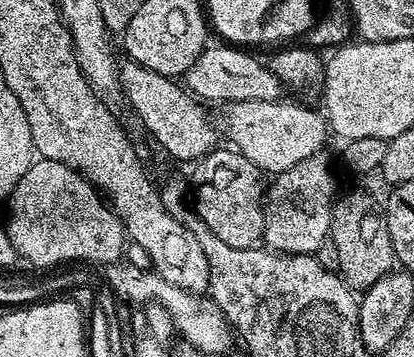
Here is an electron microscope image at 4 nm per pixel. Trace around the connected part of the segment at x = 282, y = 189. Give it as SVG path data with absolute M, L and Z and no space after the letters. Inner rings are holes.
M317 154L290 166L290 170L275 173L273 184L266 188L266 211L264 214L263 243L273 252L282 252L285 256L307 256L315 253L319 245L325 243L332 227L332 210L337 199L336 176L332 173L332 164L327 155Z

